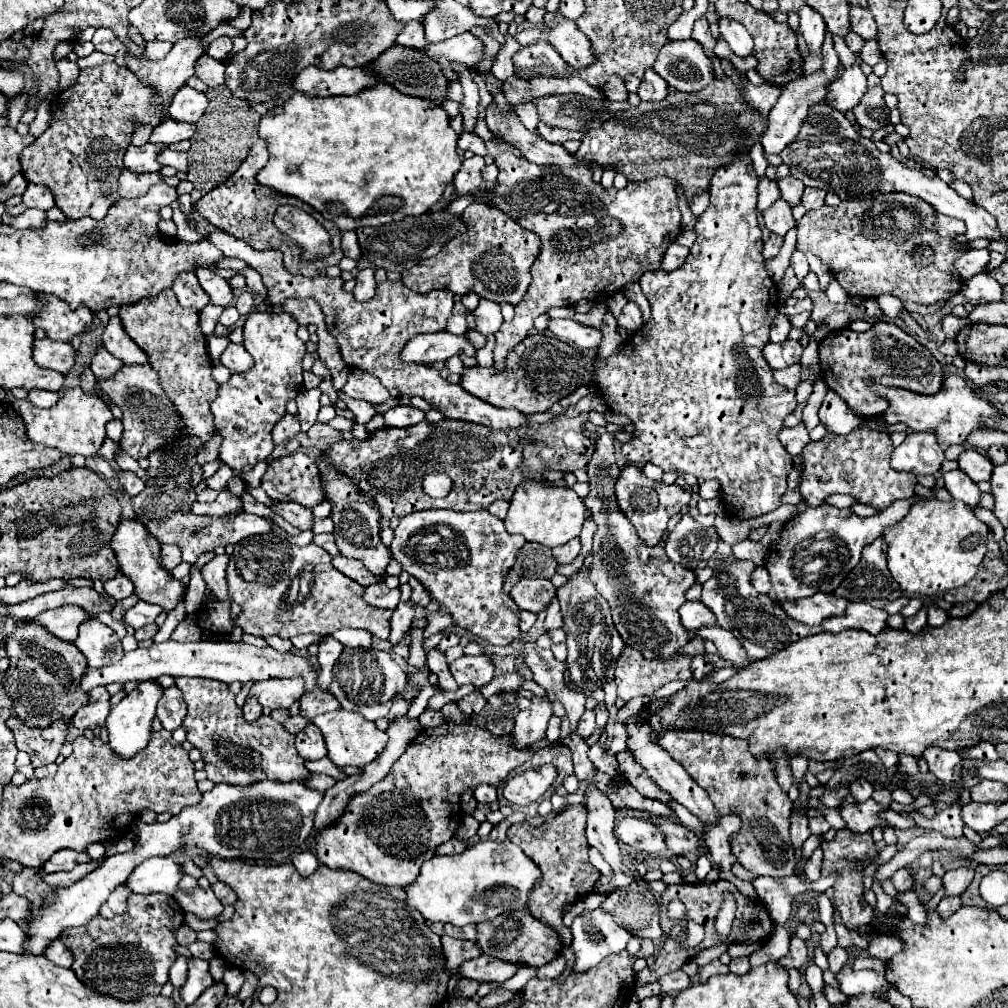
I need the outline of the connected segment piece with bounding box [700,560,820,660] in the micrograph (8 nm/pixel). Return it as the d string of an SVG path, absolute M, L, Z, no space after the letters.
M728 560L716 566L714 576L708 582L704 582L700 602L704 602L716 614L718 626L730 630L754 660L764 660L806 636L818 634L820 628L804 626L788 618L776 602L772 602L766 594L758 594L750 584L750 574L754 572L754 568L756 564L748 560Z

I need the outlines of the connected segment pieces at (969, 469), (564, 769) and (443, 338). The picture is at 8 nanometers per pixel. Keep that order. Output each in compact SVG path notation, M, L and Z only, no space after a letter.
M968 448L966 452L960 454L958 458L958 468L972 478L974 482L982 482L982 480L990 480L990 472L992 472L992 462L988 458L984 458L982 454L978 454L974 448Z
M558 744L558 746L542 746L540 750L536 750L536 754L532 756L532 760L530 760L530 762L526 762L524 766L520 766L520 768L512 770L504 782L517 774L521 774L524 770L532 770L532 768L542 766L542 764L548 764L548 762L550 762L550 764L554 764L554 766L560 770L560 778L556 778L554 786L550 787L548 791L544 793L544 797L547 798L549 796L550 799L552 792L554 794L556 786L562 786L564 778L566 778L566 776L570 776L570 774L574 772L574 770L572 770L572 752L570 752L570 748L568 748L568 746L562 746L562 744Z
M450 332L440 334L420 334L408 342L404 348L404 358L408 362L440 362L464 352L466 356L476 356L476 348L466 336L454 336Z

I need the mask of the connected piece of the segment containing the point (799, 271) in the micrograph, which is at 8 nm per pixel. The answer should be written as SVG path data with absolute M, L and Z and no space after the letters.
M794 250L794 254L792 254L792 258L790 258L790 266L794 268L794 272L796 272L796 278L800 278L800 280L804 280L804 276L808 274L808 260L806 260L806 254L804 252L800 252L800 250Z

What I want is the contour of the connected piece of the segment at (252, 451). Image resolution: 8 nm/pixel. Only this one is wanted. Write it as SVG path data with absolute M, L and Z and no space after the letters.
M286 312L248 314L244 324L244 348L254 358L254 366L242 374L232 374L226 384L220 384L218 396L210 404L214 428L222 436L218 458L238 472L242 472L246 464L254 466L272 454L274 444L270 432L286 414L288 400L296 398L302 390L302 358L306 344L296 336L296 328L298 322Z

